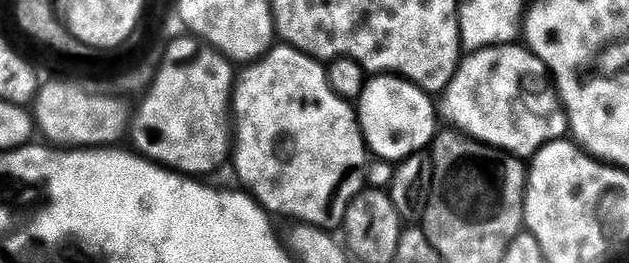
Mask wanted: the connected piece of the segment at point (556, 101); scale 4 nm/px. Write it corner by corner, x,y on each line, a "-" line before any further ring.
514,42
470,52
460,62
459,72
447,90
442,92
441,115
451,122
448,124
452,128
462,131
464,135
516,157
530,157
547,143
564,138
569,131
567,112
551,72
530,49

